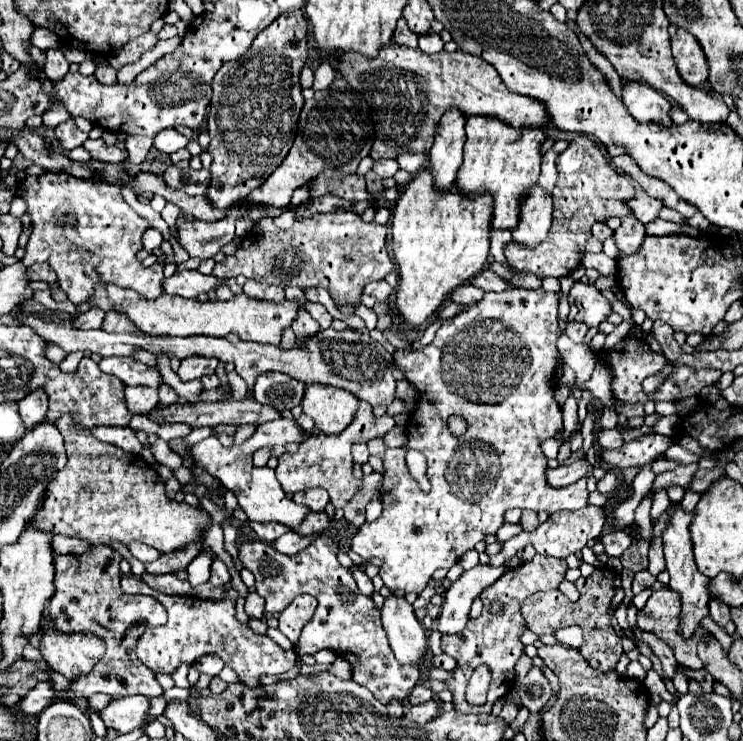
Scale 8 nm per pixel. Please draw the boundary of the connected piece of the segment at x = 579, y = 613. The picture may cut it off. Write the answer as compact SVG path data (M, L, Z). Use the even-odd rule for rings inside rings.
M598 567L588 579L586 585L580 593L580 599L572 603L566 595L560 591L544 591L544 593L534 593L530 599L522 603L522 617L528 625L528 629L536 635L552 635L560 627L570 627L570 625L580 625L584 633L584 643L580 647L582 657L598 671L614 671L620 655L622 655L622 643L618 633L614 631L610 617L608 617L608 607L614 597L614 593L620 589L620 575L610 571L608 567Z

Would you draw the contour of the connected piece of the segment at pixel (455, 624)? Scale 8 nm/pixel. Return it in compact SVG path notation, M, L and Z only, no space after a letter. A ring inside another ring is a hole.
M476 565L470 571L464 571L458 581L444 595L442 613L436 621L436 629L442 635L454 635L466 627L470 605L476 595L480 595L488 585L498 581L498 577L506 571L506 567L490 567Z

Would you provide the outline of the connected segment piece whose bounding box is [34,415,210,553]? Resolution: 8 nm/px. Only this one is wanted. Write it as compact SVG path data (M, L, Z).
M70 415L58 419L56 427L64 437L68 463L48 485L48 497L34 517L38 529L86 539L94 545L110 541L128 545L138 541L160 553L170 553L188 543L200 543L202 531L210 527L208 513L186 503L168 501L164 481L140 455L100 443L90 431L74 427Z

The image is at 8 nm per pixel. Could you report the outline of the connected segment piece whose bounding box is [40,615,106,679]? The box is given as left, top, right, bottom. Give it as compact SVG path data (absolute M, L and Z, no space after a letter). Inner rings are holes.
M42 615L42 643L40 653L44 661L58 673L62 673L66 679L76 679L80 673L88 673L98 659L102 659L106 645L104 643L80 643L80 637L76 641L76 635L60 633L54 627L54 621L50 615Z

